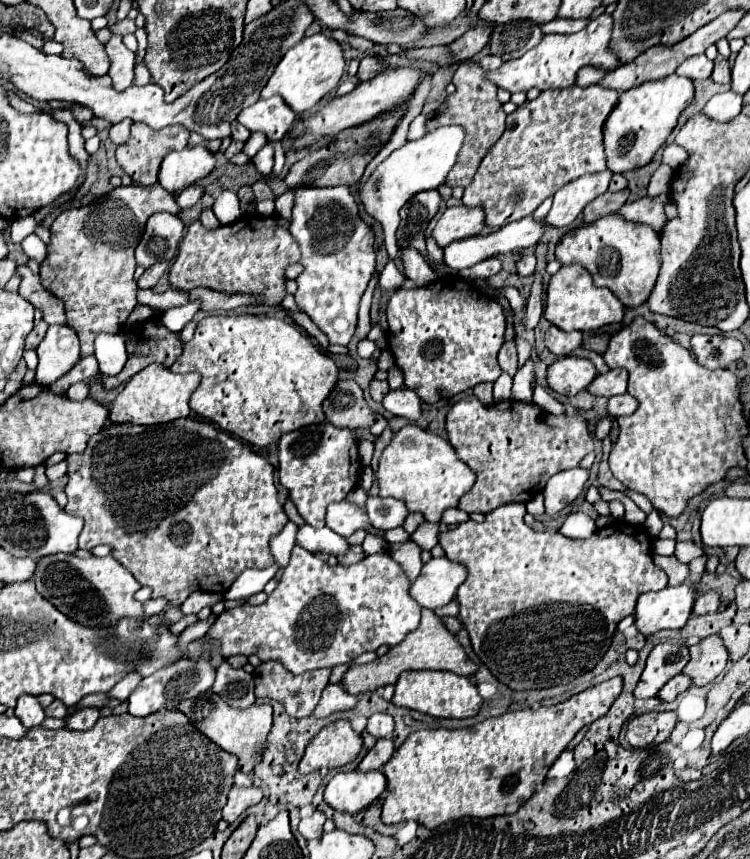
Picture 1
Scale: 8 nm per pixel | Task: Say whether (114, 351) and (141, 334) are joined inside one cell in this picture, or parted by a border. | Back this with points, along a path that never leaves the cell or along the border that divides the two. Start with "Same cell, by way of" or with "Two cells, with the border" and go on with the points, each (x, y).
Two cells, with the border (103, 377), (117, 376), (117, 374), (120, 374), (123, 371), (123, 368), (125, 367), (125, 364), (128, 360), (126, 342)

